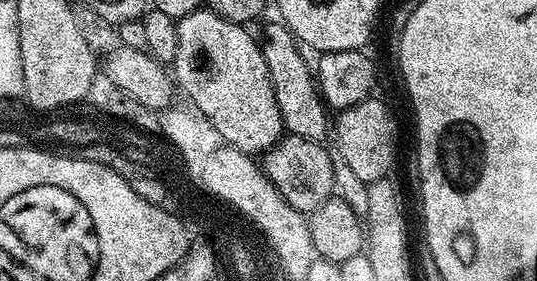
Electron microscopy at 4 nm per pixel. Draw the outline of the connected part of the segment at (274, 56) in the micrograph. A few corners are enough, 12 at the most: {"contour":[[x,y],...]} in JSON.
{"contour":[[293,32],[260,40],[288,134],[324,140],[327,109]]}

